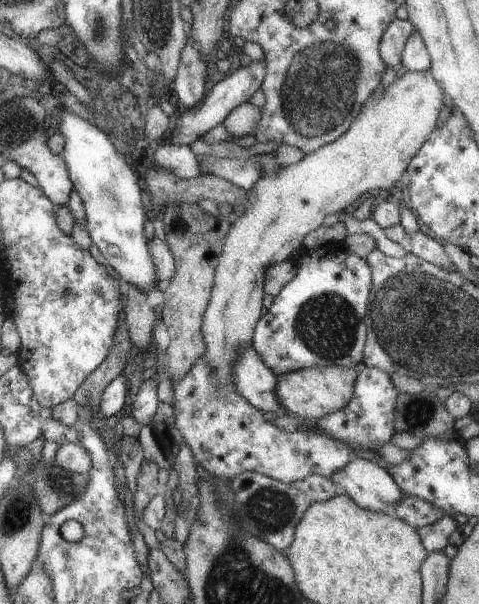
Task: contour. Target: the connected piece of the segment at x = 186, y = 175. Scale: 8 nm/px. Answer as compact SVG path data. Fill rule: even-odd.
M165 143L160 145L153 153L153 158L162 170L172 172L180 180L191 179L200 174L196 155L186 145L176 146Z

